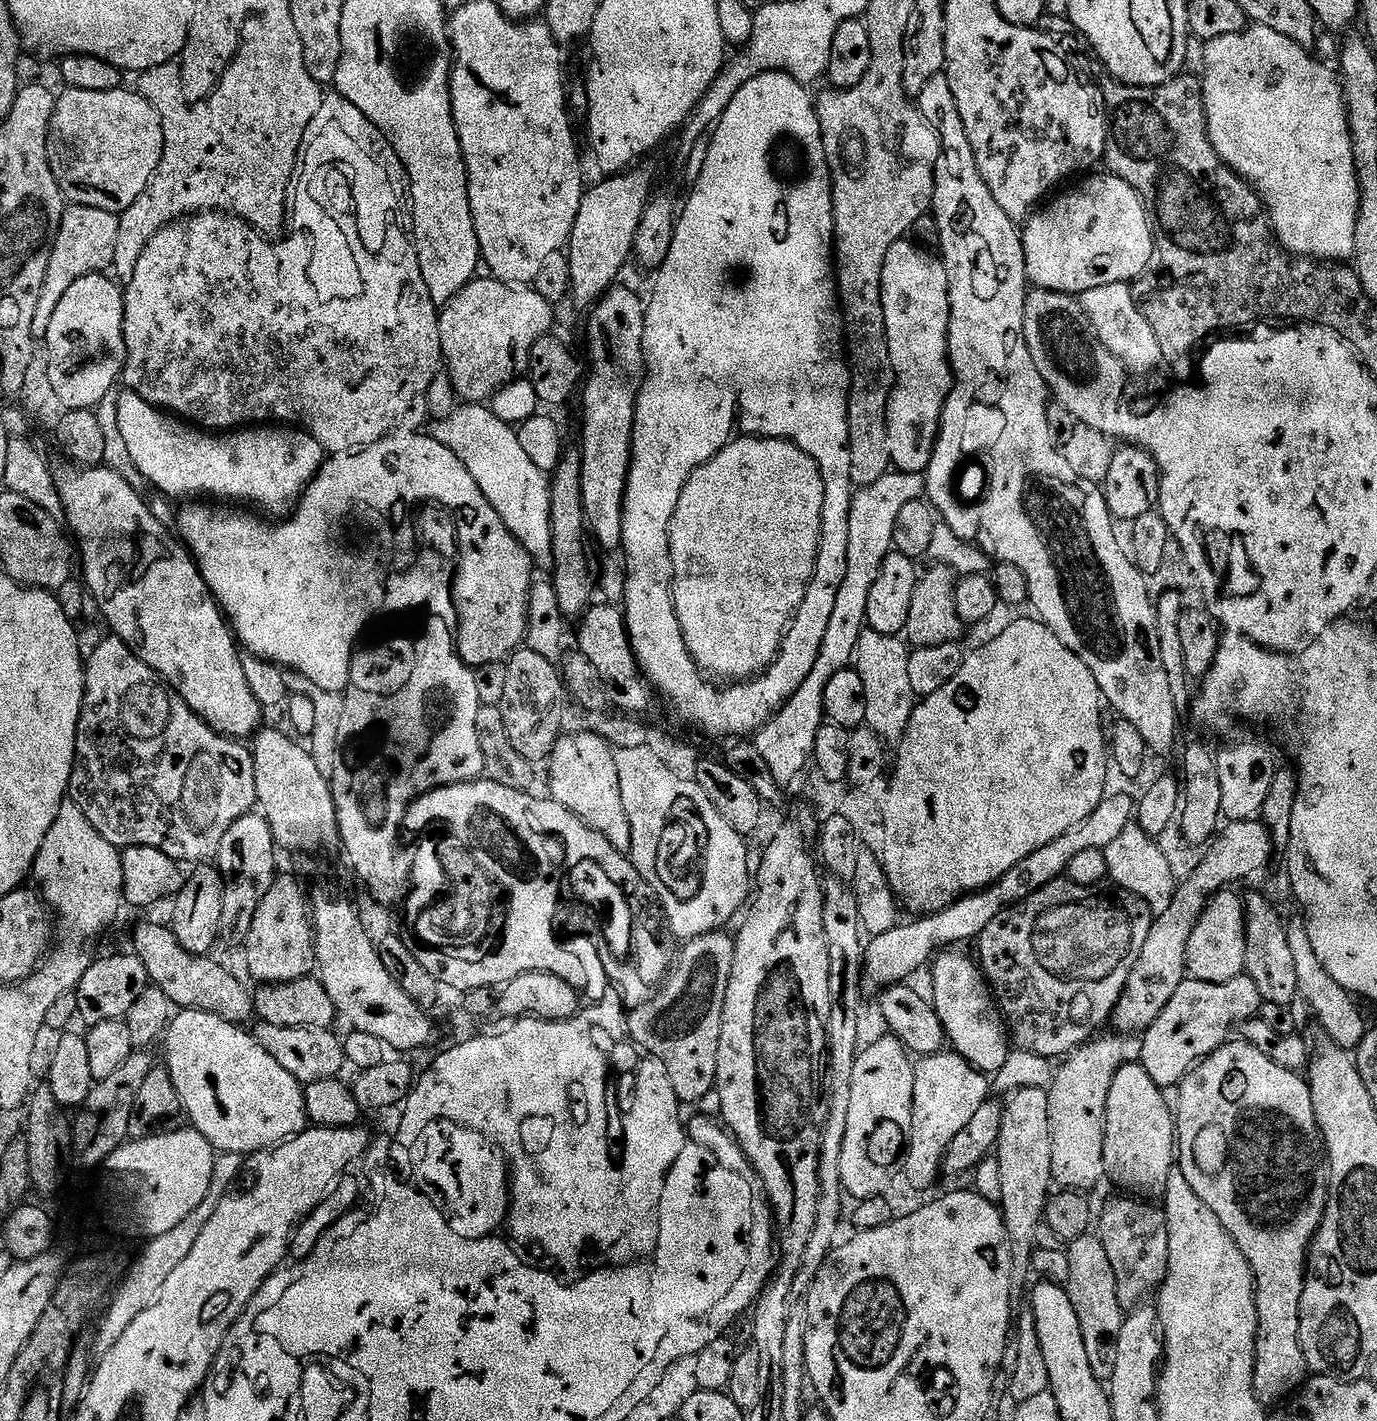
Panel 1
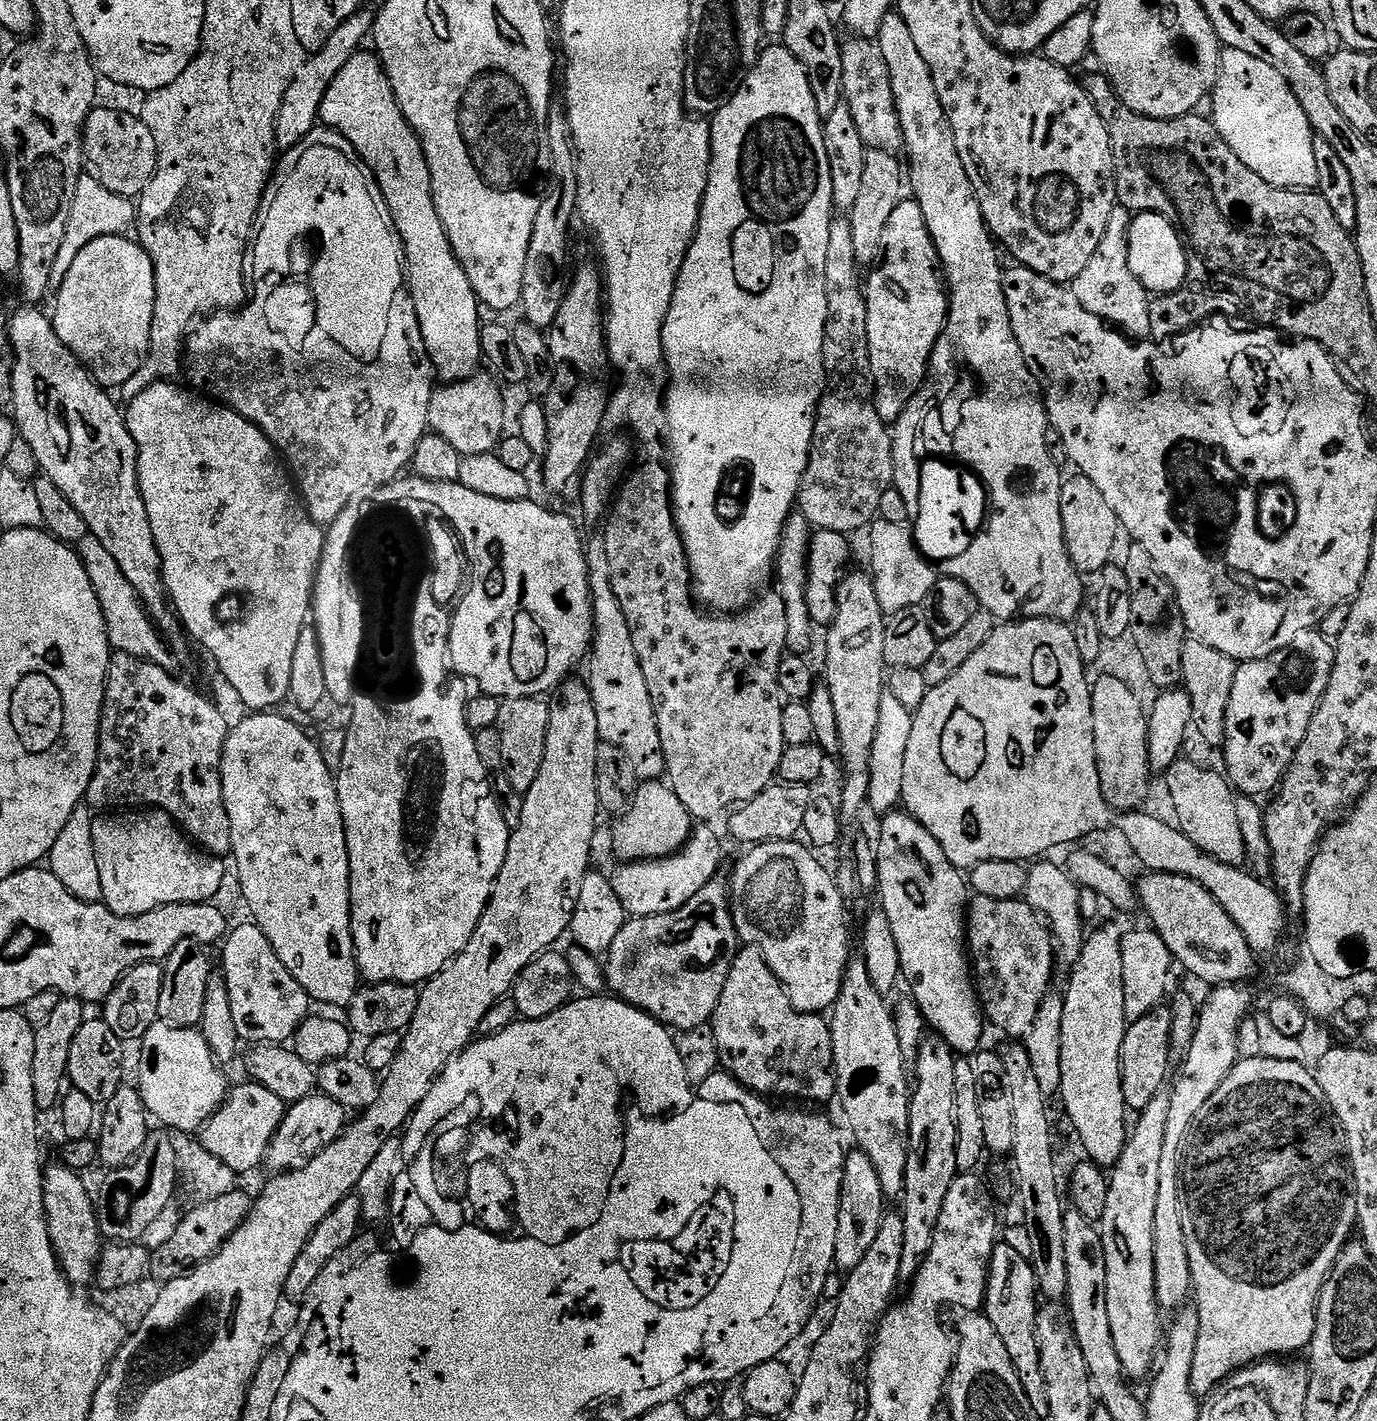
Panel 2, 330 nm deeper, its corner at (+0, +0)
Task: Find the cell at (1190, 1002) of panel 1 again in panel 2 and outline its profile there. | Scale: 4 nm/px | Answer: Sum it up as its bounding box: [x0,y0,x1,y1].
[1120,1006,1172,1112]

